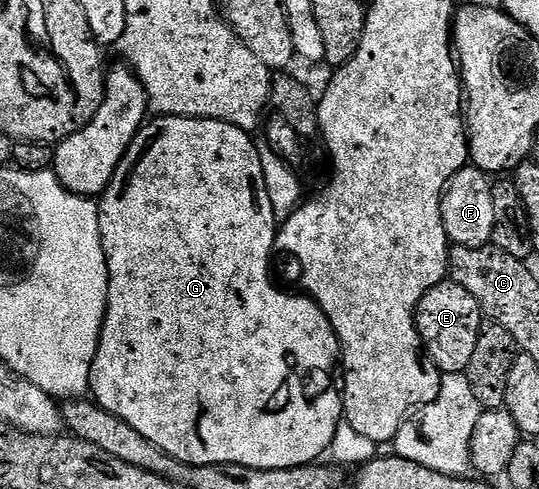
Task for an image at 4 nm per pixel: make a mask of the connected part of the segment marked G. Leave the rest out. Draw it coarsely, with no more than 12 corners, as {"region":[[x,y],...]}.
{"region":[[157,116],[99,228],[101,409],[316,463],[337,337],[273,287],[254,135]]}

